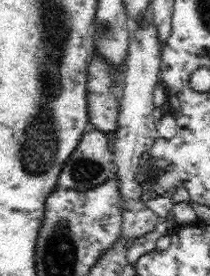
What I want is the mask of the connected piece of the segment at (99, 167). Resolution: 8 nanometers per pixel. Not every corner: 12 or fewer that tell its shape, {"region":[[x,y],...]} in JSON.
{"region":[[88,129],[57,185],[83,191],[113,178],[110,138]]}

